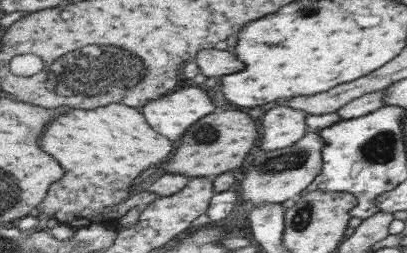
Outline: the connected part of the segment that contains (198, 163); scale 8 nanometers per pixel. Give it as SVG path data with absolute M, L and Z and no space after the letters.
M229 110L223 114L211 114L209 118L203 118L189 134L181 141L179 152L175 158L167 164L167 172L179 172L179 174L195 177L218 177L231 172L235 168L241 168L251 154L251 150L257 146L261 138L259 124L255 118L247 112Z

